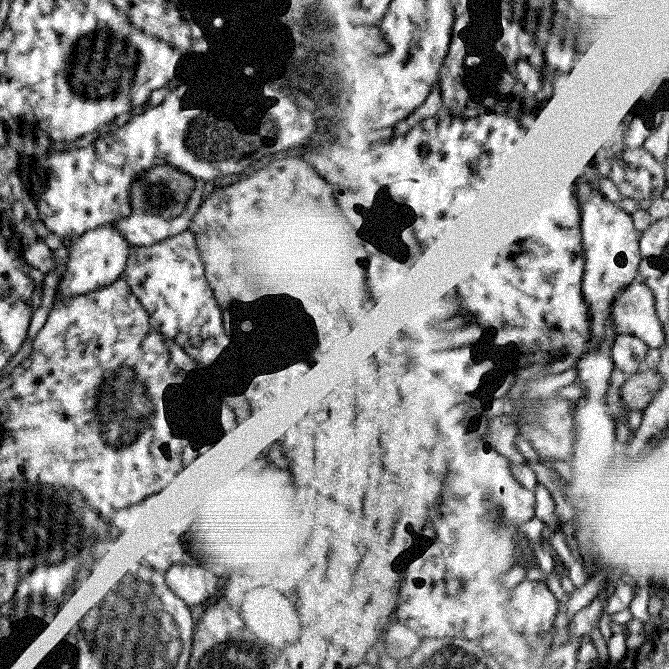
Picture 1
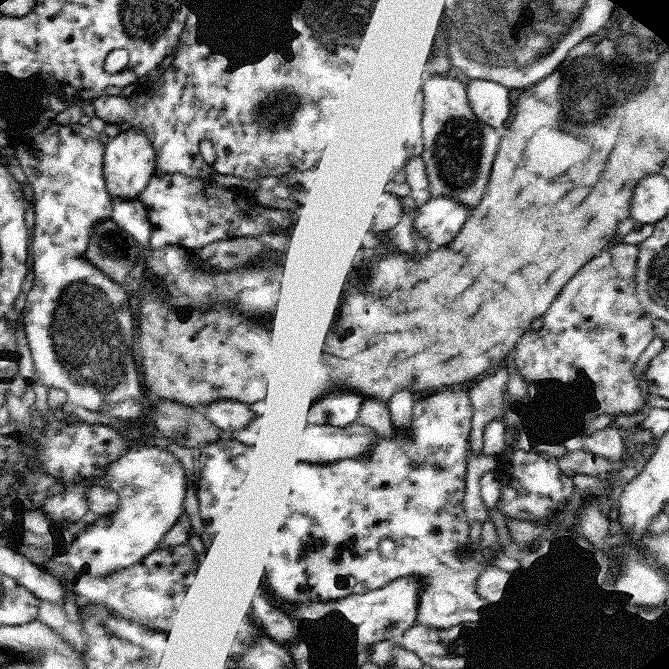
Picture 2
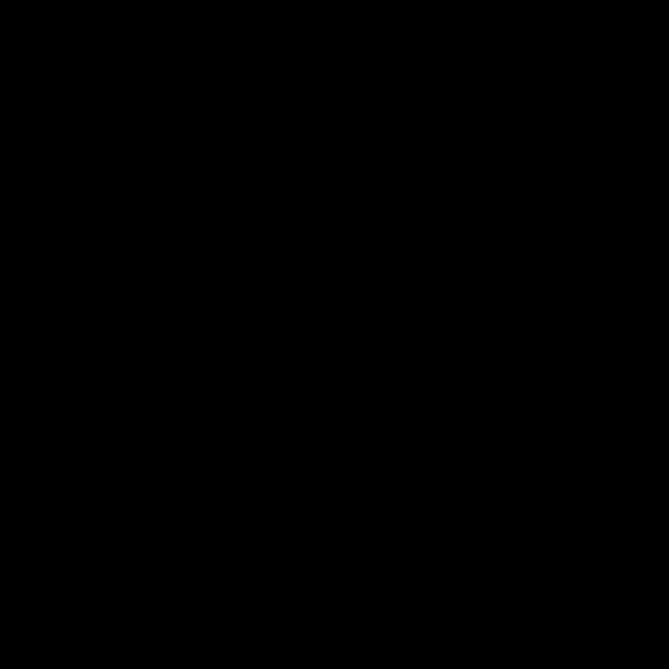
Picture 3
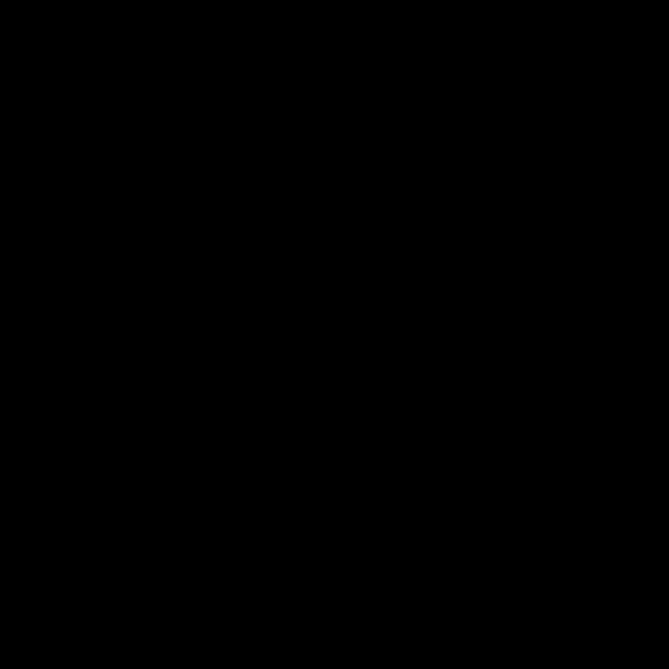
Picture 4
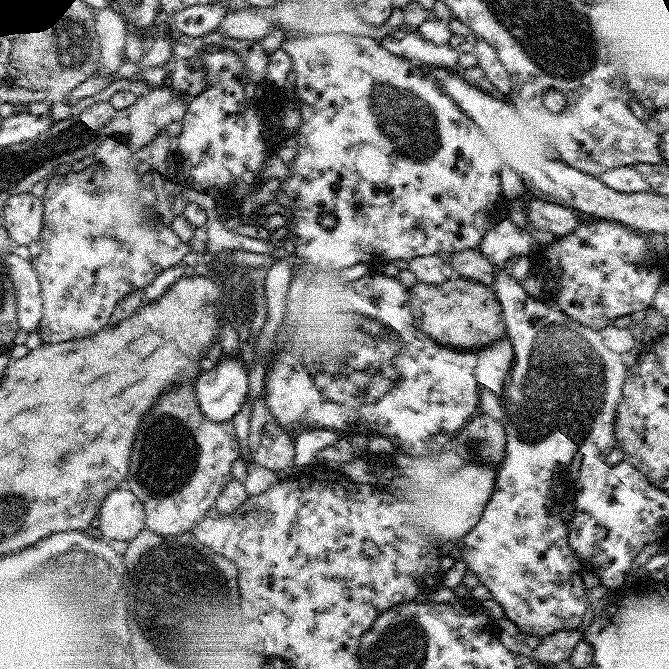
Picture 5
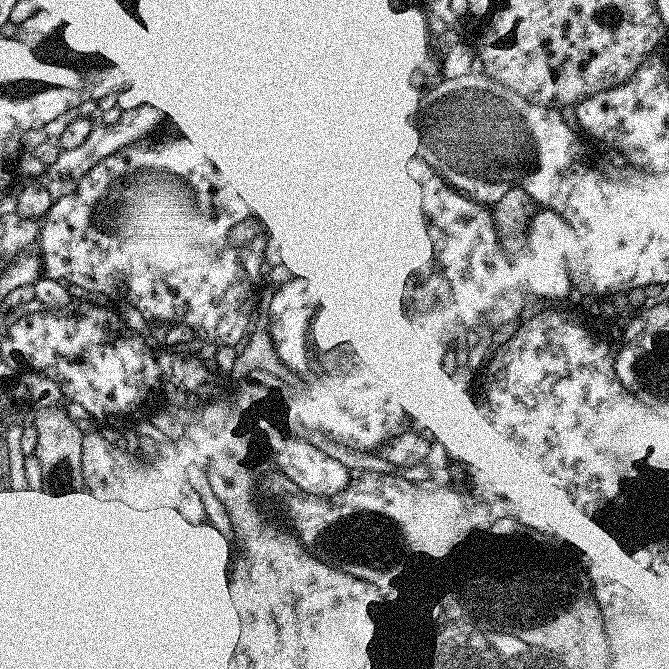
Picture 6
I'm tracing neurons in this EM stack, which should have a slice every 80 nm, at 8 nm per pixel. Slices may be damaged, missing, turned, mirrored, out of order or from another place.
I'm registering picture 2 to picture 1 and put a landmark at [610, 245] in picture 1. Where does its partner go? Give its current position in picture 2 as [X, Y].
[378, 614]

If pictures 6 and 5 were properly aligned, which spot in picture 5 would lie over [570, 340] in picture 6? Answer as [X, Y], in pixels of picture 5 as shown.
[404, 547]

